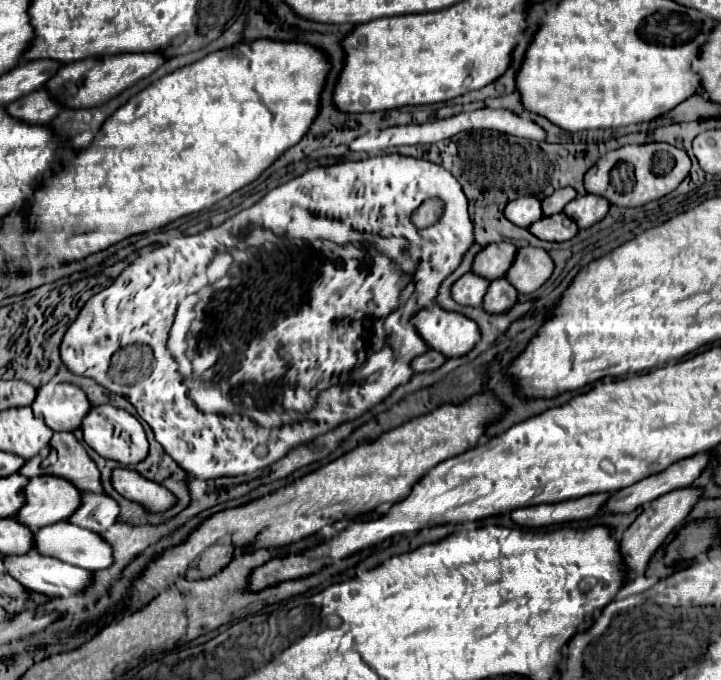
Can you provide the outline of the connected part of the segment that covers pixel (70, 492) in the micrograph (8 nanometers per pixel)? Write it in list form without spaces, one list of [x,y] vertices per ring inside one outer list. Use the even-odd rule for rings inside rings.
[[[37,476],[27,484],[27,500],[17,520],[31,530],[69,520],[81,506],[81,492],[57,476]]]

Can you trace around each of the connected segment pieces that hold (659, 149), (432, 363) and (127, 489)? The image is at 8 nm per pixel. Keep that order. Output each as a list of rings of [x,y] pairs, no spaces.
[[[627,144],[623,148],[607,152],[597,160],[597,164],[585,174],[585,188],[597,196],[603,192],[603,198],[617,206],[643,206],[673,192],[689,174],[689,168],[689,156],[671,144]]]
[[[429,350],[427,354],[423,354],[423,356],[415,358],[411,368],[413,368],[413,372],[415,372],[415,374],[419,374],[419,372],[431,372],[431,370],[441,368],[441,366],[445,364],[445,360],[447,360],[447,358],[445,358],[441,352]]]
[[[117,468],[111,476],[113,488],[125,496],[127,500],[133,500],[141,504],[147,512],[151,514],[161,514],[171,510],[177,504],[177,498],[173,492],[169,492],[163,484],[143,478],[141,474],[127,470],[127,468]]]

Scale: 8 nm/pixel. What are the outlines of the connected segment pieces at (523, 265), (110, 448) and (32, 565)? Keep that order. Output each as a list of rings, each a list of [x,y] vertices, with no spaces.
[[[519,248],[513,266],[507,272],[507,280],[519,294],[533,294],[553,274],[555,264],[543,248]]]
[[[109,404],[91,408],[91,412],[85,416],[81,428],[83,428],[85,442],[99,456],[103,456],[107,460],[115,460],[121,466],[133,466],[133,464],[139,464],[141,460],[147,458],[149,444],[147,444],[145,430],[143,430],[141,422],[135,416],[131,416],[129,412],[121,410],[121,408],[115,408],[115,406],[109,406]]]
[[[39,552],[25,556],[5,556],[5,564],[15,580],[49,598],[83,592],[95,580],[93,572],[59,562],[57,558],[41,556]]]

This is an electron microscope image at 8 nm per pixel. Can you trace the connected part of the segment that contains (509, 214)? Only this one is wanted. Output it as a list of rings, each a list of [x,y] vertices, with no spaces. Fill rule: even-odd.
[[[523,196],[505,206],[505,218],[515,226],[529,228],[533,222],[543,218],[541,202],[535,196]]]

